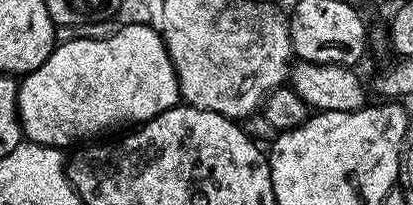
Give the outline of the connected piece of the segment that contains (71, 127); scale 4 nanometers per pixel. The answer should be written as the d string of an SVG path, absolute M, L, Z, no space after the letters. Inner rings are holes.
M125 24L118 30L120 32L112 36L99 36L96 40L83 36L80 40L56 43L45 63L18 81L19 120L23 124L23 135L30 143L67 150L80 142L102 137L99 135L110 128L126 129L145 124L180 103L179 79L160 29L151 24Z

